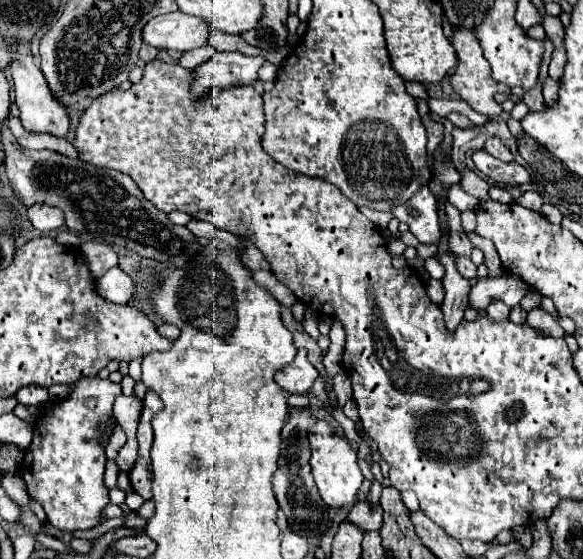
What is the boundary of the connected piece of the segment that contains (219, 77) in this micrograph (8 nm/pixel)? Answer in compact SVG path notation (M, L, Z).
M238 51L216 52L208 62L196 68L196 82L192 84L192 92L196 96L204 96L210 88L230 88L238 84L254 84L258 78L258 68L262 66L262 58L244 56Z

